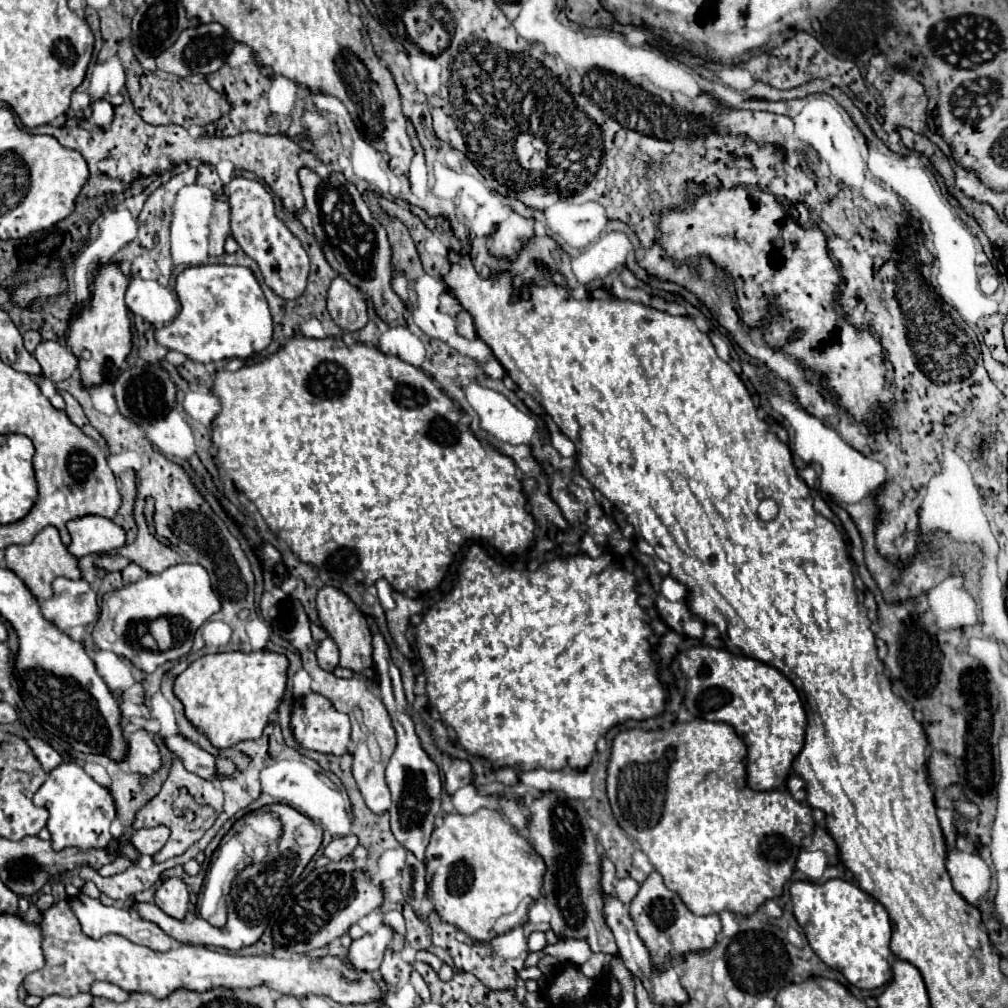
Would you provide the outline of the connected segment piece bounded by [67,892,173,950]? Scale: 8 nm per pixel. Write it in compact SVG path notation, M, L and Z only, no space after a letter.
M79 892L77 896L69 896L67 898L73 914L77 916L83 932L93 938L93 940L99 940L101 936L107 936L107 934L119 934L127 940L131 940L133 944L143 944L147 948L153 948L153 950L171 950L173 942L171 938L153 922L147 922L143 918L133 918L129 910L125 908L115 908L115 906L103 906L99 900L93 900L89 896L85 896L83 892Z

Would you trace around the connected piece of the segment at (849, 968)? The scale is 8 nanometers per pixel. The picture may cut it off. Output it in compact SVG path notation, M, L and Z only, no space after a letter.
M827 880L825 884L813 884L813 882L793 882L789 888L791 894L791 904L793 904L793 914L803 928L809 946L813 952L829 966L839 970L853 986L873 990L881 988L889 982L891 978L891 966L887 958L891 956L889 950L889 940L891 940L891 922L887 916L887 910L867 892L857 888L851 882L845 880Z

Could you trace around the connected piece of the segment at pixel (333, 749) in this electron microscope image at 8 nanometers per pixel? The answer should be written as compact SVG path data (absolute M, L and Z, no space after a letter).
M315 692L303 696L301 702L293 704L293 708L291 708L291 730L293 730L295 740L307 750L317 750L323 754L341 756L341 754L347 754L349 746L351 746L349 716L337 712L325 696L315 694Z

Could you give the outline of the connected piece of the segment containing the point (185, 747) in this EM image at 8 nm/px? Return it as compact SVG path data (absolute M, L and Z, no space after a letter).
M167 736L167 738L163 738L163 742L167 744L167 748L175 756L181 758L181 762L185 764L185 768L189 772L195 772L197 776L207 778L207 780L217 776L215 774L215 758L209 752L195 746L193 742L189 742L187 738L183 738L183 736Z

